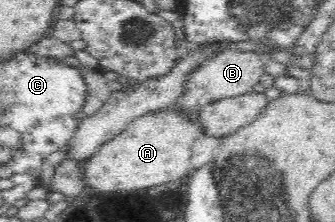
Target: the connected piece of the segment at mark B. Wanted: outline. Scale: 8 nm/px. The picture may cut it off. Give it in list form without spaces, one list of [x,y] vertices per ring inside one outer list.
[[[226,50],[216,54],[187,75],[187,89],[183,91],[183,95],[175,101],[175,104],[181,107],[182,115],[187,117],[191,123],[198,125],[200,130],[204,132],[205,128],[199,122],[200,107],[223,98],[235,97],[254,91],[255,85],[259,83],[260,77],[264,74],[263,64],[265,61],[265,55],[253,53],[253,51]]]

